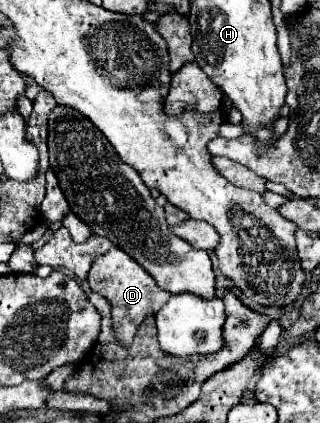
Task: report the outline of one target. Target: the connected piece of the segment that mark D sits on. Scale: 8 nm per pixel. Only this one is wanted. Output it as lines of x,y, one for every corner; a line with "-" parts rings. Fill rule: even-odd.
112,245
104,255
96,257
96,261
92,263
92,267
88,271
88,283
90,283
92,291
104,295
112,303
114,329
118,333
118,339
124,345
132,343
132,337
134,337
138,325
142,323
142,319
156,315
170,297
170,293
160,289
156,285
154,277
150,277
150,273
146,269
142,269
140,263
136,263
130,255
126,255
116,245

